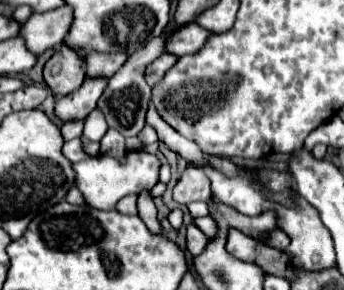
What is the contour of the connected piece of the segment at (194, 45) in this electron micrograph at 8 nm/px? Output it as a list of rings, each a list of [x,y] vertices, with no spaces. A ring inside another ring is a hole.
[[[194,22],[194,26],[186,26],[186,30],[182,30],[182,34],[174,34],[172,42],[168,42],[166,52],[170,54],[196,54],[198,50],[202,50],[202,46],[206,44],[206,40],[212,36],[210,30],[204,30],[200,24]]]

